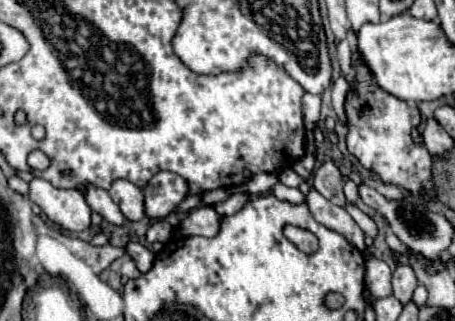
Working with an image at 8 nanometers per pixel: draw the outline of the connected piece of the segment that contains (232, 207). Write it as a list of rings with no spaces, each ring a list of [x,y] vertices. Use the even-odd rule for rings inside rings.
[[[238,191],[238,193],[230,195],[230,199],[226,199],[224,203],[214,205],[214,209],[216,209],[220,215],[234,215],[234,213],[238,213],[238,211],[246,205],[246,201],[248,201],[248,199],[250,199],[250,195],[248,195],[248,193]]]

